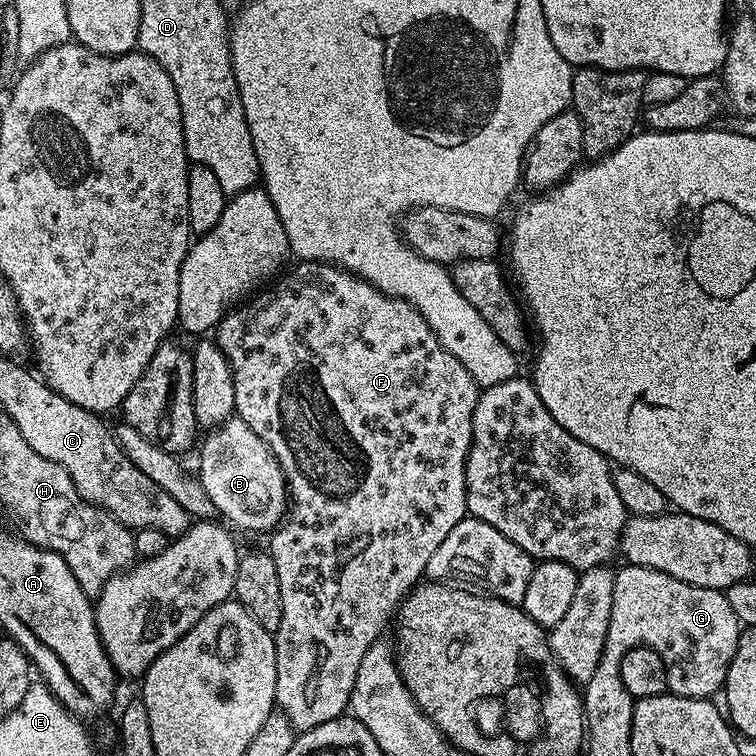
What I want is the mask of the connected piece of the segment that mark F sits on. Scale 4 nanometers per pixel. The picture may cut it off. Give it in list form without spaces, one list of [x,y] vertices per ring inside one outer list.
[[[310,260],[295,266],[297,268],[293,272],[285,271],[271,286],[229,310],[216,325],[214,339],[232,367],[235,415],[246,422],[246,426],[250,426],[250,430],[254,430],[262,442],[266,442],[274,458],[278,458],[280,468],[284,471],[284,480],[288,483],[290,507],[286,513],[287,519],[267,537],[266,551],[274,558],[282,594],[282,622],[278,622],[278,631],[274,634],[276,708],[283,712],[297,733],[302,733],[314,726],[322,726],[322,722],[345,715],[354,690],[354,678],[358,678],[358,666],[362,666],[366,650],[370,650],[370,646],[381,639],[384,619],[388,615],[389,619],[405,596],[421,583],[426,562],[430,562],[434,550],[438,550],[446,534],[450,534],[450,530],[454,530],[454,526],[468,516],[464,463],[472,441],[472,418],[478,386],[470,370],[466,370],[466,366],[462,366],[462,362],[458,362],[450,350],[440,345],[426,318],[422,318],[414,305],[379,292],[361,276],[355,276],[334,264]]]

